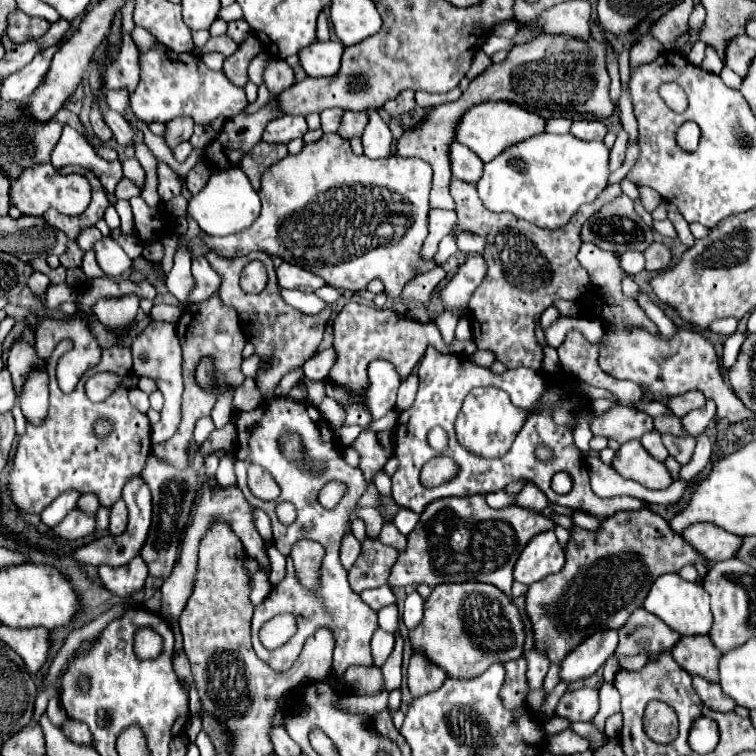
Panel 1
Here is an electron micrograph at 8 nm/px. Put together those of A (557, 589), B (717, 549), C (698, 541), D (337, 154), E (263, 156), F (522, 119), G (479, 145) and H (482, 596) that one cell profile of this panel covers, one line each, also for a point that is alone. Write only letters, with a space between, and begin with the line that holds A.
A
B C
D
E
F G
H

